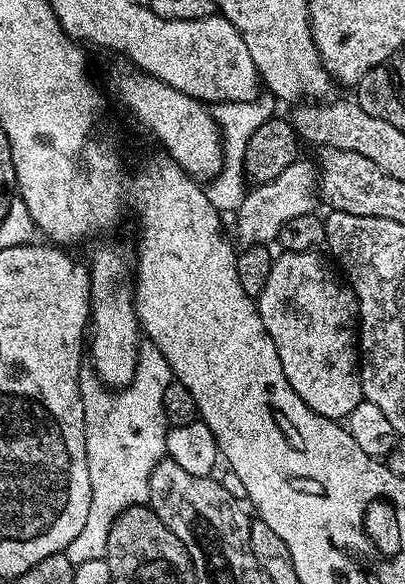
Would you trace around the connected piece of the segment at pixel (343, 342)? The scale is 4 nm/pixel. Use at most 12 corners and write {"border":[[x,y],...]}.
{"border":[[280,251],[257,303],[289,386],[342,421],[364,400],[354,292]]}

